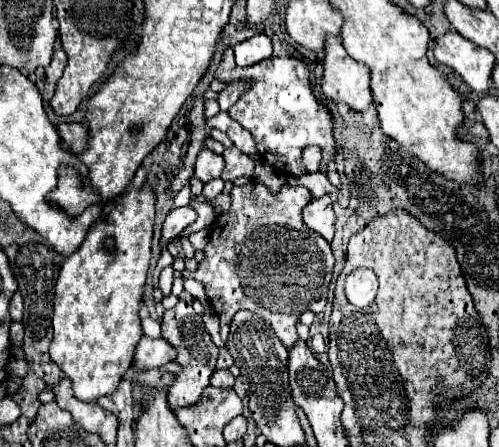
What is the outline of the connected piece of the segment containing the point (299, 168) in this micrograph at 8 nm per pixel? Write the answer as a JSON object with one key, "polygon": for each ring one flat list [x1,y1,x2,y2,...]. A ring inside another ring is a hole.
{"polygon":[[232,47,224,49,222,61,216,69,216,79,234,83,242,81,248,85,246,93,230,107,230,117,236,119,246,131,252,133,260,157,272,165,278,173,300,177,306,173,302,163,302,151,306,145,316,143,322,149,320,171,328,171,328,163,334,161,336,155,336,139,334,139,334,121,332,113,326,105,322,105,310,87,310,71,308,65,294,57,272,57,268,61,260,61,250,67,238,67,234,63]]}

